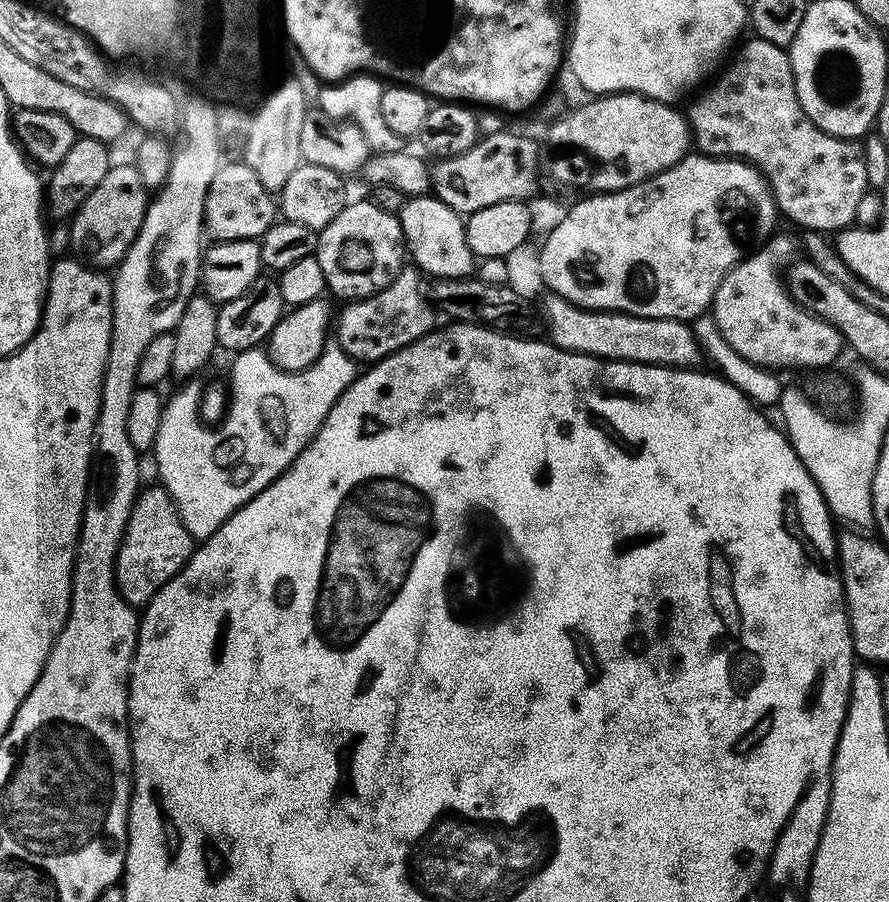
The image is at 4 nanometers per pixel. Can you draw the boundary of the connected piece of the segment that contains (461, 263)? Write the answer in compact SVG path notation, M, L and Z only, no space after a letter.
M425 194L407 197L399 217L407 255L425 277L460 280L464 276L473 275L474 257L466 242L465 217L461 213L446 206L446 202L434 194Z

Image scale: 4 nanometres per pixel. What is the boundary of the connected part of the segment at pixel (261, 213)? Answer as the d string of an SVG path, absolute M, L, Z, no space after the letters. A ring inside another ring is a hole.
M242 162L221 163L217 174L206 190L203 231L213 241L254 240L259 241L270 225L278 219L278 200L262 186L254 170Z

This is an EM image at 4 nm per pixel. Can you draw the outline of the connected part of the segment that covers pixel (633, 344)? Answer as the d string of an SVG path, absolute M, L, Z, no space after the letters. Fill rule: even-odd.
M545 295L544 324L548 327L547 339L556 348L567 352L581 352L597 356L599 360L625 360L635 364L657 364L663 368L692 368L702 360L700 343L692 332L692 324L670 318L646 318L631 316L625 312L595 312L593 308L580 308L561 296Z

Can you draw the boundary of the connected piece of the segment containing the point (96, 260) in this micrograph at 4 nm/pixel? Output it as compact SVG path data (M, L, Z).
M113 163L106 178L102 178L102 182L94 186L76 215L71 217L72 248L80 251L81 253L77 253L89 265L99 266L104 270L115 269L135 242L149 201L149 193L140 181L140 171L131 163Z

